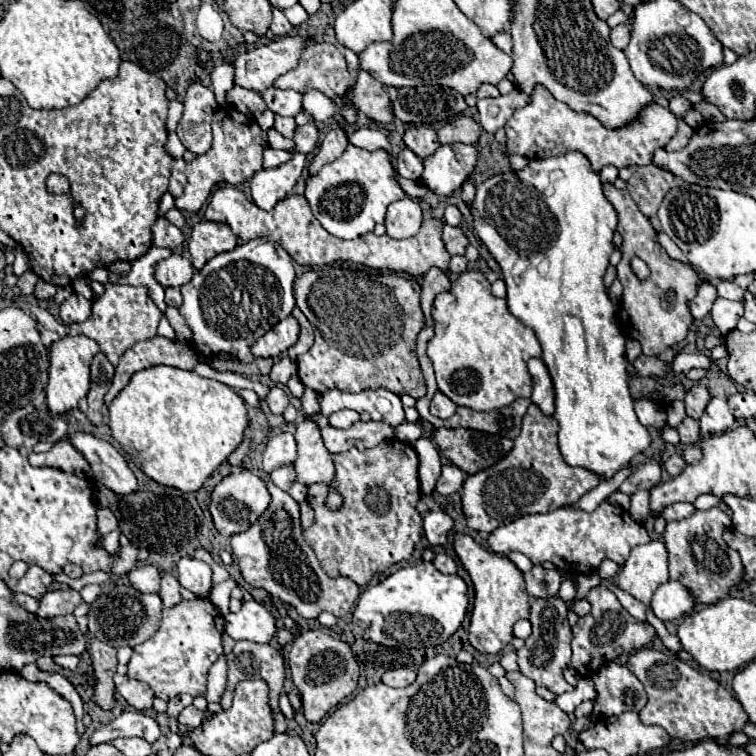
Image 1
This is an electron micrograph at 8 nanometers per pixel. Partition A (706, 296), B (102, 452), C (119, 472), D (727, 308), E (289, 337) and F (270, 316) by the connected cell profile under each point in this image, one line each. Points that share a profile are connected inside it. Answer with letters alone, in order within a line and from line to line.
A
B C
D
E
F

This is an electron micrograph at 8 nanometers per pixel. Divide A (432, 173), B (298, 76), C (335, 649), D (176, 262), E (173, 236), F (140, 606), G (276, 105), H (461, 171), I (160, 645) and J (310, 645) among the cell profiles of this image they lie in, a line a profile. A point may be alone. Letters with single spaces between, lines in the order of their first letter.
A H
B
C J
D
E
F
G
I

